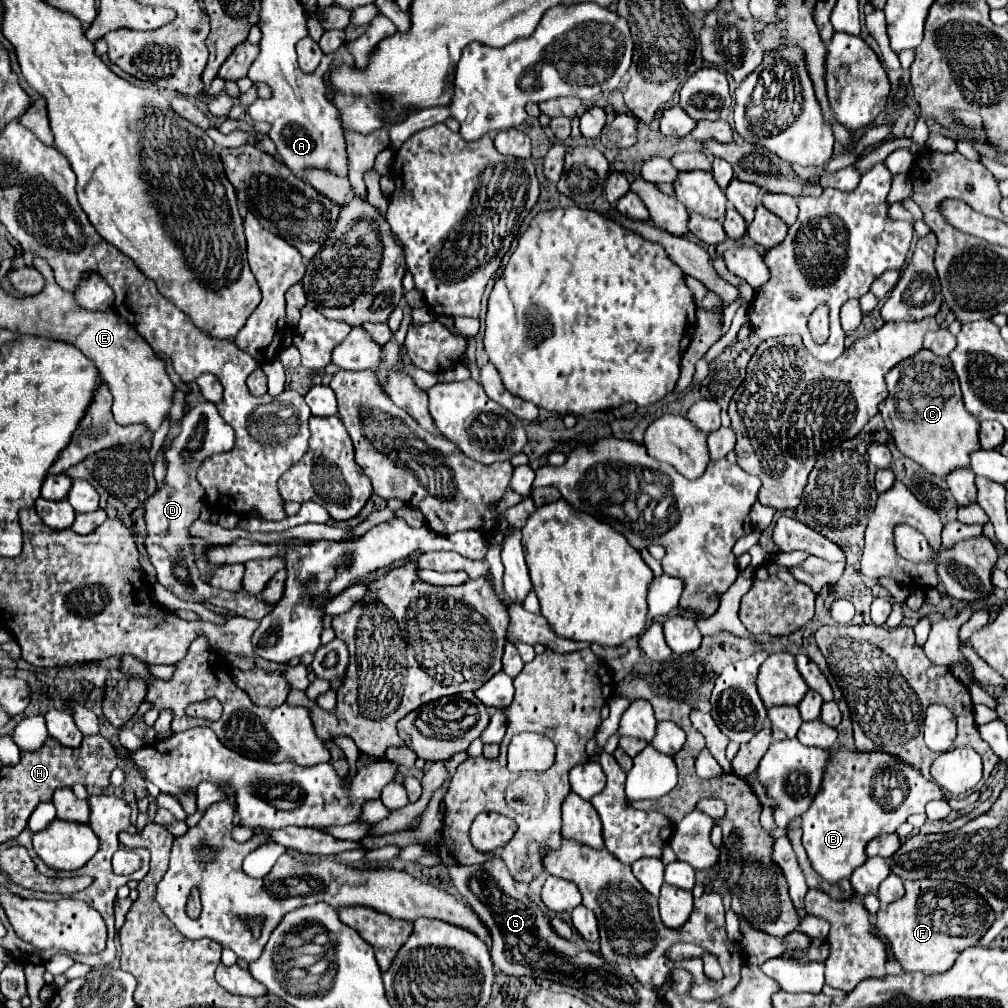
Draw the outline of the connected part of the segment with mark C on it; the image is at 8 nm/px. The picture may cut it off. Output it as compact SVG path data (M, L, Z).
M922 349L914 357L898 363L886 375L888 397L878 405L884 425L896 447L938 477L968 467L970 455L980 449L978 421L964 409L958 377L948 357L938 357Z

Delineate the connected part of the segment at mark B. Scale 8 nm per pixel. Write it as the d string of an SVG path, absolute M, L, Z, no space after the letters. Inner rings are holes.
M838 749L830 753L828 767L824 771L824 783L814 797L810 809L802 817L802 845L808 853L812 869L828 883L838 883L840 879L850 879L852 871L866 861L866 843L880 833L894 833L900 823L912 813L924 813L924 805L932 799L946 799L942 789L922 777L914 767L904 765L886 753L856 753L848 749ZM880 769L896 769L904 781L908 781L908 793L896 809L884 809L872 793L872 781Z

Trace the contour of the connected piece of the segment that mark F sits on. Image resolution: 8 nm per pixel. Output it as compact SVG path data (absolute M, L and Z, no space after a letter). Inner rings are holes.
M922 879L904 881L904 887L906 895L900 901L894 901L886 909L878 911L876 929L882 937L886 937L896 961L908 973L948 971L954 965L956 957L966 947L976 945L994 921L994 911L984 909L982 897L960 897L960 885L952 885L948 881ZM960 905L974 905L974 915L960 913Z

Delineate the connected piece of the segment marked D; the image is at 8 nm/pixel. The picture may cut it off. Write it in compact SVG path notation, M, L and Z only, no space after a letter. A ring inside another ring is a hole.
M210 401L198 403L194 409L190 409L184 415L182 433L176 437L174 445L166 453L168 469L166 469L164 489L156 491L146 501L148 539L144 545L148 549L150 561L156 567L158 583L162 583L168 591L172 591L182 601L196 601L196 603L208 601L208 603L212 603L216 607L224 607L224 609L232 609L234 593L214 589L200 579L200 573L198 573L196 565L192 563L192 555L190 555L188 527L200 515L200 509L204 507L204 489L196 481L196 469L208 455L230 451L232 447L234 447L234 431L218 415L216 405ZM186 587L188 587L188 591L186 591Z

